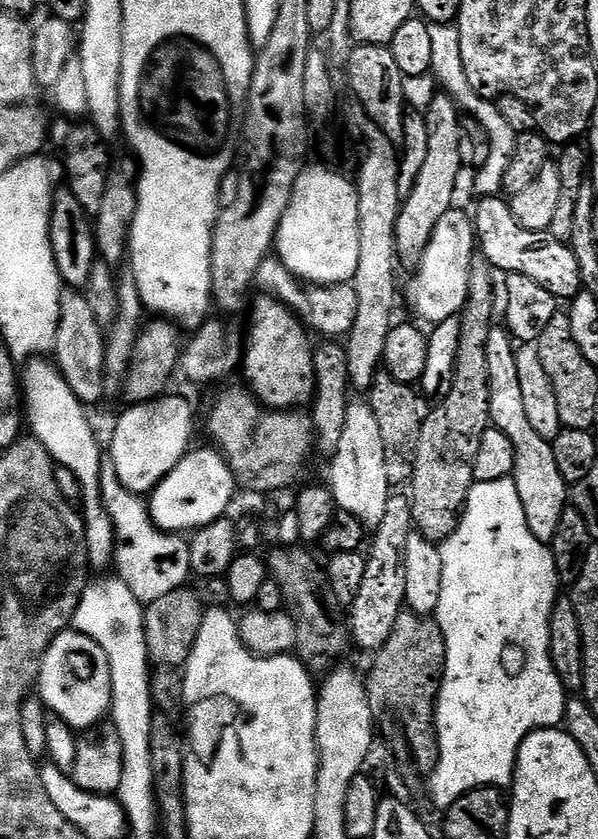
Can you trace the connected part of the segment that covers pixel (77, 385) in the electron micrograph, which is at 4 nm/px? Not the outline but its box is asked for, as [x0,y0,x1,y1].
[54,290,106,406]

